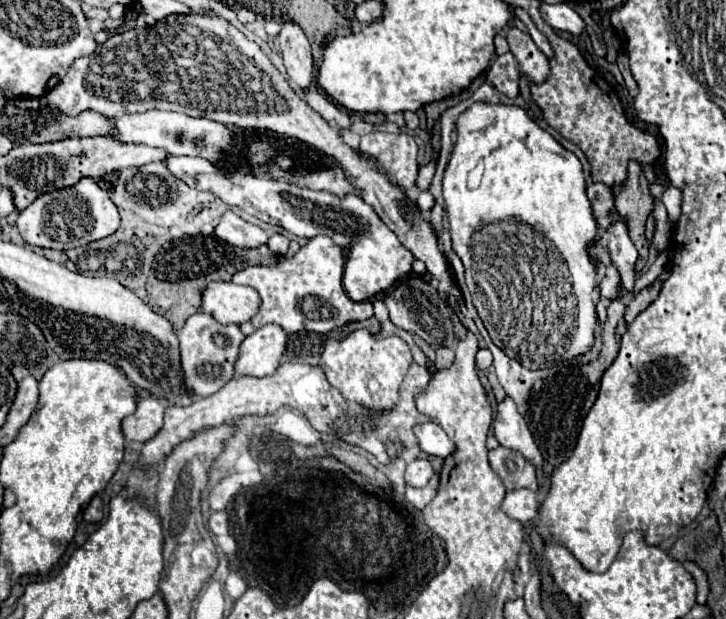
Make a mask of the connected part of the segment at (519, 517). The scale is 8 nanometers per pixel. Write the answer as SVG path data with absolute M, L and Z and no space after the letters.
M513 489L513 491L507 491L503 503L501 503L503 511L515 519L515 521L533 521L539 513L539 503L537 503L537 497L533 491L529 489Z

